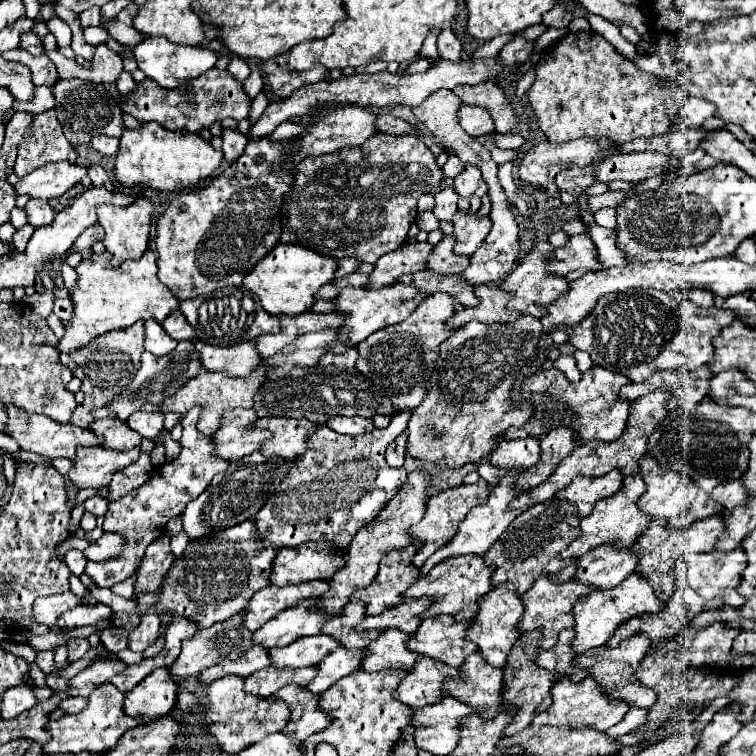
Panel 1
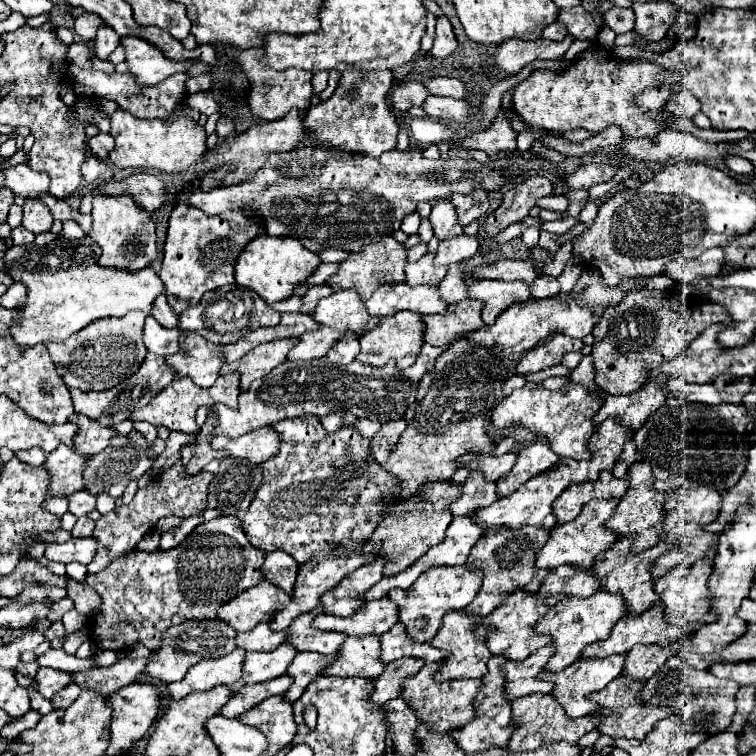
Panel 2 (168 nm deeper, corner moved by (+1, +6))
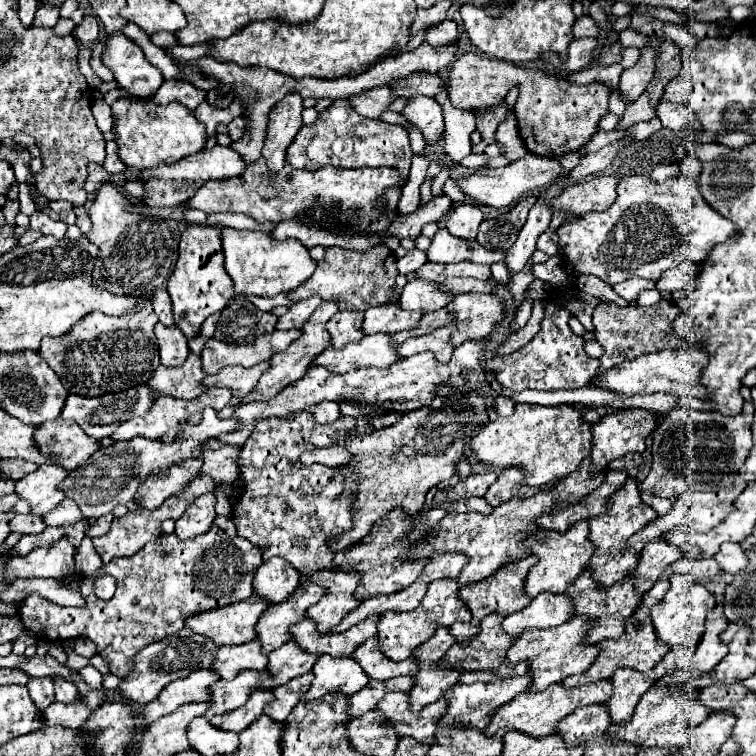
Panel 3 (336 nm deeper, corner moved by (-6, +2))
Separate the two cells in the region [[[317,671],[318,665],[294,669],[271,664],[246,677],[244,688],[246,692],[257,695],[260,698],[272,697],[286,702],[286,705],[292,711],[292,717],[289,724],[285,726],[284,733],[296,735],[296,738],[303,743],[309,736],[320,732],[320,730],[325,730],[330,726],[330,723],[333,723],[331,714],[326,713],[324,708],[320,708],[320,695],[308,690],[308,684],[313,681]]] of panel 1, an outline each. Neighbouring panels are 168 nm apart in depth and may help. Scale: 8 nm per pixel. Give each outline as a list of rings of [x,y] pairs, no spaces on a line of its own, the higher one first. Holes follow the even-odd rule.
[[[269,665],[245,679],[245,690],[260,698],[268,698],[288,684],[308,685],[313,681],[318,671],[318,665],[294,669]]]
[[[288,684],[272,698],[281,699],[289,706],[292,717],[284,733],[296,735],[301,743],[333,723],[331,714],[320,708],[320,695],[308,690],[308,685]]]

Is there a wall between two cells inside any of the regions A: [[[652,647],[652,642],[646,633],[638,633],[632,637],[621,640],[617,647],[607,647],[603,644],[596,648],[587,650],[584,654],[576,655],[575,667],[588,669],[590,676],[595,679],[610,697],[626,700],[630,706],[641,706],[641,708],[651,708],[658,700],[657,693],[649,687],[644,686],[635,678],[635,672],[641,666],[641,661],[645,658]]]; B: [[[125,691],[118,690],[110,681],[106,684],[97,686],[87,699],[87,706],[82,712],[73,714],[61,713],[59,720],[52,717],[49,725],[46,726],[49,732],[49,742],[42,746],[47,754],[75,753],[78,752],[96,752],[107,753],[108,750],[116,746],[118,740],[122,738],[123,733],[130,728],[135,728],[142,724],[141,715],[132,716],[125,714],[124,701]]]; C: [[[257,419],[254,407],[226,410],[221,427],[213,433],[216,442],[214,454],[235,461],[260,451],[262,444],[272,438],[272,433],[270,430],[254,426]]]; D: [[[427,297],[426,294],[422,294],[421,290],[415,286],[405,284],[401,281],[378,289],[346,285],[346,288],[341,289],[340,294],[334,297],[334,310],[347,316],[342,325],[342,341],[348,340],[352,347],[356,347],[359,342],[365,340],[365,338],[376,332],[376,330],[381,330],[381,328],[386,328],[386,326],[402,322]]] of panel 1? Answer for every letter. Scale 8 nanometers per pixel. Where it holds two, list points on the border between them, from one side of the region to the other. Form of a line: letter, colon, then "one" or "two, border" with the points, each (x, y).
A: one
B: one
C: one
D: one

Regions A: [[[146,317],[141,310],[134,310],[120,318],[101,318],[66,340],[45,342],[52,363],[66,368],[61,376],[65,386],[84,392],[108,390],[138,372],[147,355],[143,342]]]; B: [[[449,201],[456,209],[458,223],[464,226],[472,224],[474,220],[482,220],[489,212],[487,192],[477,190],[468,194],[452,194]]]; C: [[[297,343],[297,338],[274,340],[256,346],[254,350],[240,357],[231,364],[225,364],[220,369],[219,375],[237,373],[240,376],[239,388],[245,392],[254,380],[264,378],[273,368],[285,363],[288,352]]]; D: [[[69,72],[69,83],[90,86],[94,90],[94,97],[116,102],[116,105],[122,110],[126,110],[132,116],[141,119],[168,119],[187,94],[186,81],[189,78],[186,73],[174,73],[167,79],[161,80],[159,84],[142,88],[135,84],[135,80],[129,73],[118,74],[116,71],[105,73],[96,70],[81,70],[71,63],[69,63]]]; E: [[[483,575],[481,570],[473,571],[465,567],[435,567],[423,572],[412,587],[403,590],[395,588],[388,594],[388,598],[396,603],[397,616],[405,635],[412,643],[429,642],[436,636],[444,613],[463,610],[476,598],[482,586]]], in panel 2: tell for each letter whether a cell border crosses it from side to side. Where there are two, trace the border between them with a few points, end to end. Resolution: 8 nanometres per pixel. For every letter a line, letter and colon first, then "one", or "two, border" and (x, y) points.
A: one
B: one
C: one
D: one
E: one

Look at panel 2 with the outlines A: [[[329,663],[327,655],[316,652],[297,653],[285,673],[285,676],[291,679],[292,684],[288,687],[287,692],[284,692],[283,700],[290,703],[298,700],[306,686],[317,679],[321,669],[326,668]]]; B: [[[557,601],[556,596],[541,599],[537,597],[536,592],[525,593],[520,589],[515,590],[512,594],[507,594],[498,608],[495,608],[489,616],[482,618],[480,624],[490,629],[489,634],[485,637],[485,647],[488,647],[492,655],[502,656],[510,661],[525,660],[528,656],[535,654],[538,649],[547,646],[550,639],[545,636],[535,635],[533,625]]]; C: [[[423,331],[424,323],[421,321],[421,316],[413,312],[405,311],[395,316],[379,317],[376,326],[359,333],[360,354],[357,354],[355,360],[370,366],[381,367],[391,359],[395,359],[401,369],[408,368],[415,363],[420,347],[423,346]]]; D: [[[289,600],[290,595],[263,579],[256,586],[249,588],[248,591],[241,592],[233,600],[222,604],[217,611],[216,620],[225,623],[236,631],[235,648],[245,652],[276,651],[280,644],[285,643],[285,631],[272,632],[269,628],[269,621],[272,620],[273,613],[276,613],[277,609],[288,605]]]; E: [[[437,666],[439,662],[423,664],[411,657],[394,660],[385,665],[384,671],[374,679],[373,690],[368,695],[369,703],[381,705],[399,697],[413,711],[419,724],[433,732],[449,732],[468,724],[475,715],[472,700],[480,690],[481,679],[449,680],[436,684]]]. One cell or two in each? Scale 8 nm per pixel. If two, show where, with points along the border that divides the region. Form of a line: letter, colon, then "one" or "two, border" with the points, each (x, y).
A: one
B: one
C: one
D: two, border (268, 623), (265, 621), (260, 622), (248, 631), (239, 631), (237, 633)
E: two, border (425, 664), (400, 685), (399, 696)

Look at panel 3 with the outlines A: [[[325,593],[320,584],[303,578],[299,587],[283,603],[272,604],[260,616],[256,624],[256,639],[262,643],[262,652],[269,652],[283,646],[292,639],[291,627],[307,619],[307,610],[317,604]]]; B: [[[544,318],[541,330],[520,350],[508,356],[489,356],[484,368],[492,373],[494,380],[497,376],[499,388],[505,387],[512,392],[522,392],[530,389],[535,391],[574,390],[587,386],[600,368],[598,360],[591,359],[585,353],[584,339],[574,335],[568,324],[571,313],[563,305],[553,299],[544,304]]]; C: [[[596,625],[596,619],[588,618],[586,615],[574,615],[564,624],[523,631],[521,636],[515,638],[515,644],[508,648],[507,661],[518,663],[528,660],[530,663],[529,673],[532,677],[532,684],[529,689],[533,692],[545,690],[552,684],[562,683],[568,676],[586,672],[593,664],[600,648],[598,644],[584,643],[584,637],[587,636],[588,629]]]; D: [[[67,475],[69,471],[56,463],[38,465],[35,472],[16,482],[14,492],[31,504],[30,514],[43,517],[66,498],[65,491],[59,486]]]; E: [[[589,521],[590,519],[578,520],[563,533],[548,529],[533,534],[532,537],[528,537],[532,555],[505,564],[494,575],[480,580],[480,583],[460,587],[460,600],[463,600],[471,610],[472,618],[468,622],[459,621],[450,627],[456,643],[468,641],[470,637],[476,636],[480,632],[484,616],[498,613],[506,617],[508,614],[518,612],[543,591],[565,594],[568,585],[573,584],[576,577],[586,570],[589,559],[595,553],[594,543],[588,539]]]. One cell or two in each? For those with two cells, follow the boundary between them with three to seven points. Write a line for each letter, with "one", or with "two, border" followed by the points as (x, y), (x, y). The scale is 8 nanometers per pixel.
A: one
B: one
C: one
D: one
E: two, border (532, 555), (536, 560), (528, 570), (523, 581), (523, 590), (532, 597)

